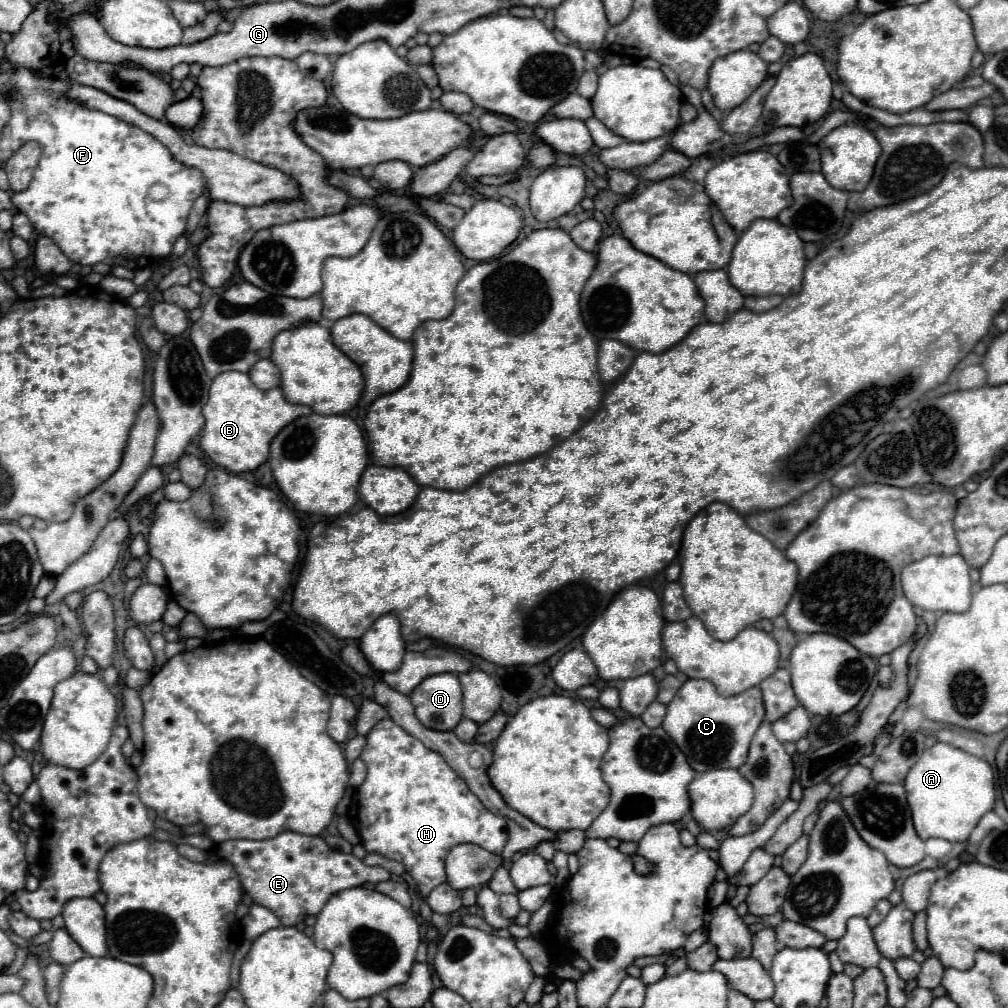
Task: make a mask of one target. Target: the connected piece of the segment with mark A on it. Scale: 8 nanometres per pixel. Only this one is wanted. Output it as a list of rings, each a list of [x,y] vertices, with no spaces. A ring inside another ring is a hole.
[[[942,742],[924,750],[922,758],[910,768],[904,788],[916,834],[922,840],[944,838],[948,842],[964,842],[978,820],[994,806],[994,772],[990,764]]]

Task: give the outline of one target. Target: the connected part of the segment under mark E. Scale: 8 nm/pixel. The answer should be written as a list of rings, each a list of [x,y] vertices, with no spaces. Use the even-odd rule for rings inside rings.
[[[282,832],[268,840],[226,840],[214,848],[216,856],[234,864],[244,892],[260,906],[272,910],[282,926],[296,926],[310,914],[318,914],[336,892],[390,878],[380,866],[366,866],[352,854],[330,848],[322,836]]]

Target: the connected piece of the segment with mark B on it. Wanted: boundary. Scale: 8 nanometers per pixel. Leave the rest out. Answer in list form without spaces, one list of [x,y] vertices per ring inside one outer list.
[[[222,372],[212,380],[210,398],[202,412],[206,424],[200,438],[200,448],[222,468],[240,474],[252,472],[264,464],[270,454],[270,442],[280,428],[300,416],[308,416],[312,410],[308,406],[290,404],[284,400],[280,388],[258,390],[244,372]]]

